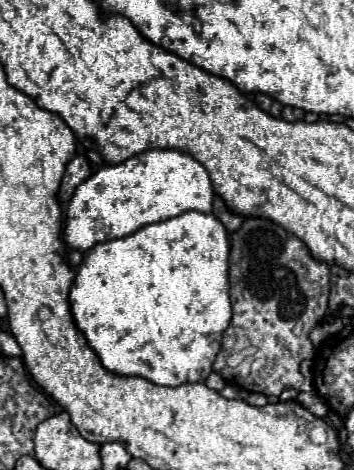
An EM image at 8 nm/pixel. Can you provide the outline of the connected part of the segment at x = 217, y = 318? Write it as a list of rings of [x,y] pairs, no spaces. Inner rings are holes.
[[[185,211],[177,217],[171,217],[161,223],[151,223],[141,229],[137,229],[133,235],[97,243],[93,245],[79,271],[77,277],[71,285],[71,313],[75,317],[77,327],[83,331],[89,347],[97,353],[101,359],[103,367],[117,373],[117,375],[135,375],[143,377],[151,383],[157,385],[167,385],[167,387],[179,387],[183,383],[195,383],[195,381],[205,381],[207,375],[211,373],[211,365],[219,353],[221,347],[221,335],[229,325],[231,319],[231,301],[229,301],[229,235],[223,223],[213,215],[213,213],[199,213],[199,211]]]

